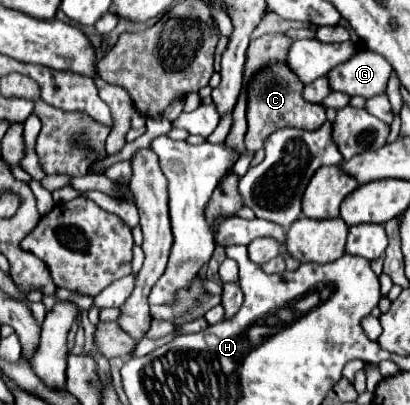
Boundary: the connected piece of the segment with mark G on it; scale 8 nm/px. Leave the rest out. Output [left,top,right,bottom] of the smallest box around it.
[327,50,391,100]

